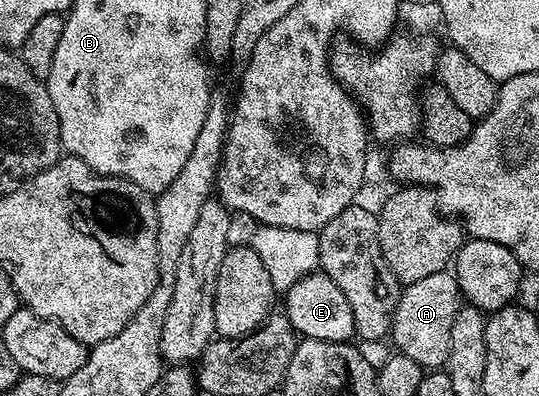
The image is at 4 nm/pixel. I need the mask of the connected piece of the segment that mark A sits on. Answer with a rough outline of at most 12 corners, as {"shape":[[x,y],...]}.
{"shape":[[451,272],[404,285],[395,352],[425,371],[450,359],[461,304]]}

